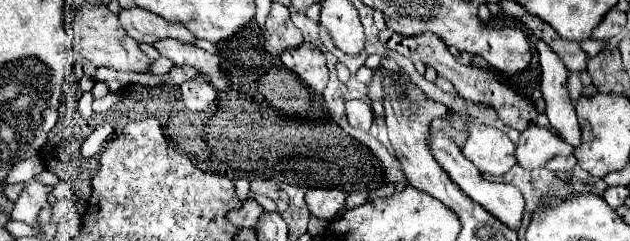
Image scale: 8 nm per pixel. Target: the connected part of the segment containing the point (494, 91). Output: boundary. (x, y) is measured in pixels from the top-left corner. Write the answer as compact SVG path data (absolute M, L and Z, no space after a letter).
M386 28L386 30L382 30L382 44L384 44L388 50L394 50L394 52L398 52L398 54L410 58L412 62L424 62L426 66L432 66L442 78L450 80L450 82L456 86L456 90L458 90L458 94L460 94L462 98L466 98L466 100L470 100L470 102L490 104L490 106L498 112L500 120L502 120L506 126L516 128L516 130L522 132L522 130L526 130L530 124L536 124L538 112L536 112L534 104L530 104L526 98L518 96L514 90L510 90L508 86L504 86L502 82L498 82L498 80L496 80L496 74L494 74L492 70L482 70L482 68L474 68L474 66L464 66L462 62L458 62L458 60L450 54L450 50L446 48L446 44L444 44L438 36L434 36L434 34L430 34L430 32L424 32L422 36L406 38L406 36L398 36L396 32L390 32L390 30Z

